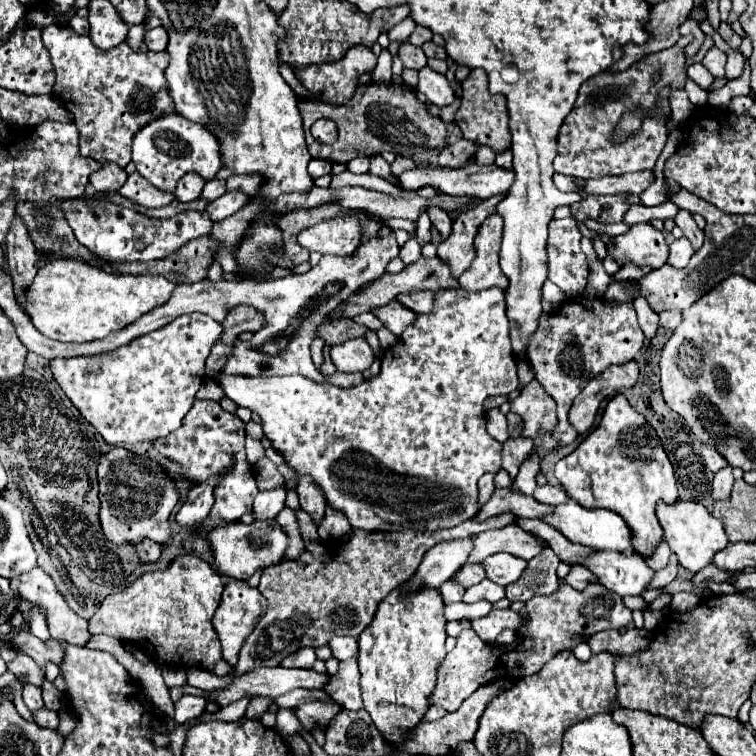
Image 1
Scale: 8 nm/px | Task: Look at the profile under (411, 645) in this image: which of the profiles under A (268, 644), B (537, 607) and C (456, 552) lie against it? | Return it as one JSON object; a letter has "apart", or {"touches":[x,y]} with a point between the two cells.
{"A":{"touches":[379,603]},"B":{"touches":[435,679]},"C":{"touches":[420,586]}}

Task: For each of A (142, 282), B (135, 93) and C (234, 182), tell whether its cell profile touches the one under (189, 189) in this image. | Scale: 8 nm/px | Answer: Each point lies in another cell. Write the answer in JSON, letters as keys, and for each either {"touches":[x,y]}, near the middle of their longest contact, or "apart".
{"A":"apart","B":"apart","C":"apart"}

